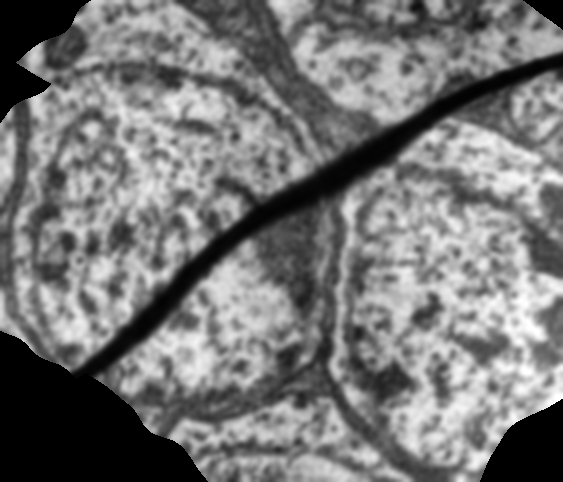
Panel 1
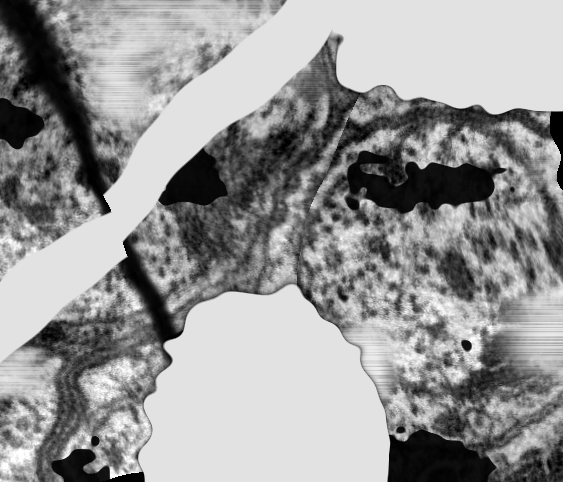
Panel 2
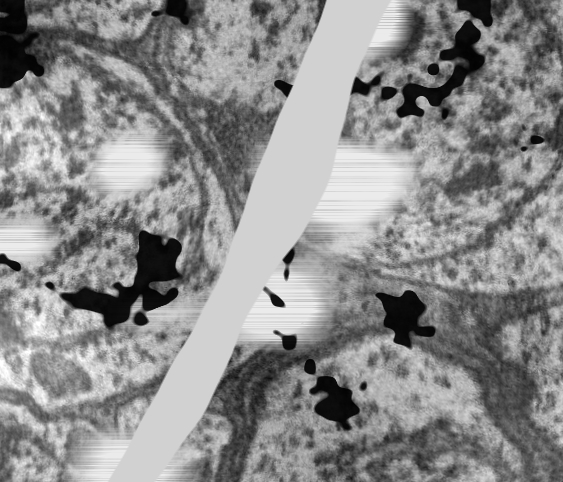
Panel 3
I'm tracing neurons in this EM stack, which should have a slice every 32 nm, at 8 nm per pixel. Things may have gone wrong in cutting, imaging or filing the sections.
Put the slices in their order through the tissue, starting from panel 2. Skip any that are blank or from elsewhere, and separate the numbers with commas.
2, 1, 3

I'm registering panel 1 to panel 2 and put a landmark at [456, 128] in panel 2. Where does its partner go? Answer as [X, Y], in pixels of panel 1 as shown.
[425, 454]

